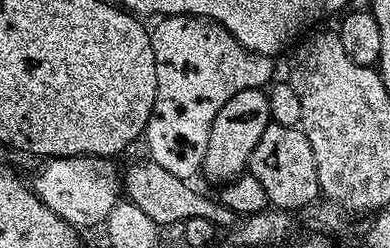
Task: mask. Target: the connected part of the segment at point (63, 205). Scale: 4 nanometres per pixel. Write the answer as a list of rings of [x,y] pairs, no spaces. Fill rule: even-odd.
[[[63,155],[51,158],[32,179],[34,192],[60,217],[75,229],[105,224],[108,213],[120,202],[124,191],[124,179],[115,160],[100,155]]]

